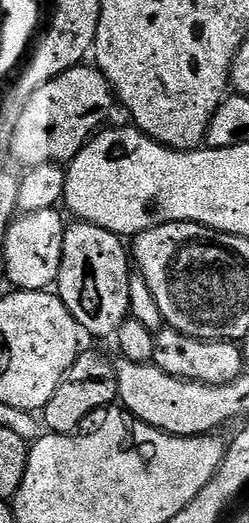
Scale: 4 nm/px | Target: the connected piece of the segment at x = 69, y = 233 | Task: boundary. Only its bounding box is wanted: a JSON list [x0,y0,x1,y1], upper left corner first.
[58,222,130,337]

